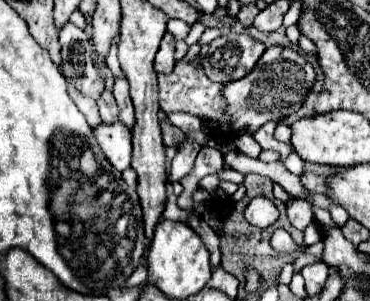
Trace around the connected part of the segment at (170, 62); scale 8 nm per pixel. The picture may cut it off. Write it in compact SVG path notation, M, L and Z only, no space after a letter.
M166 33L162 43L160 43L160 51L156 53L156 59L154 59L154 69L158 73L168 73L168 71L174 69L174 65L176 65L176 61L174 61L174 51L176 51L174 45L176 45L174 37L170 33Z

